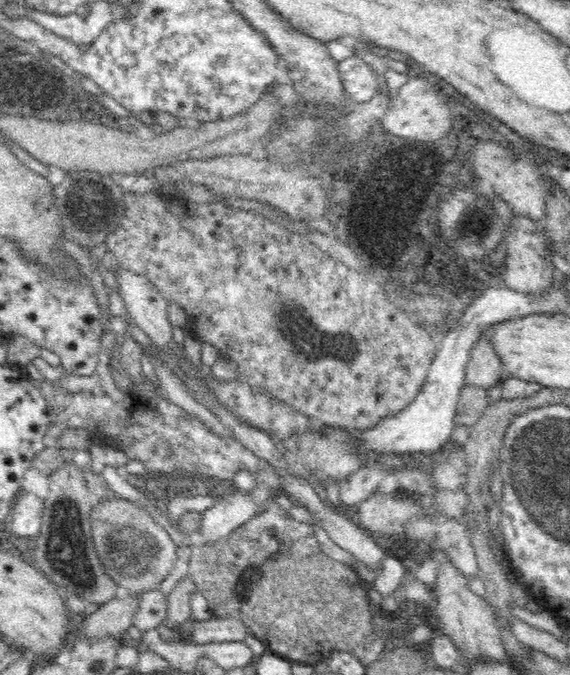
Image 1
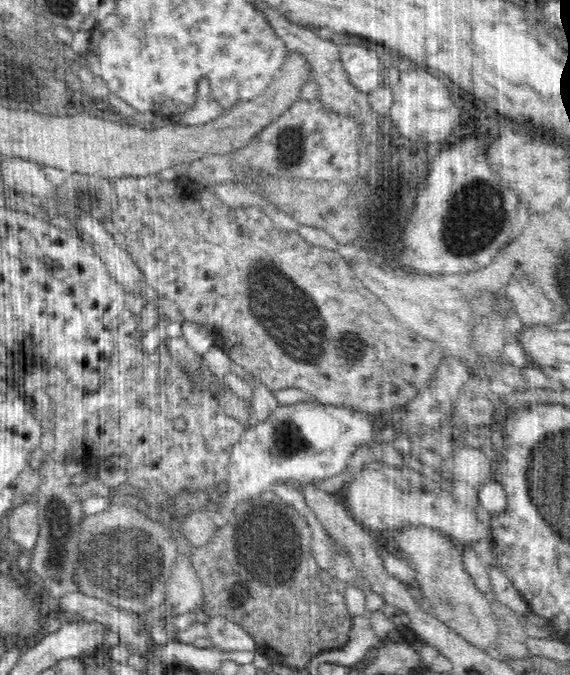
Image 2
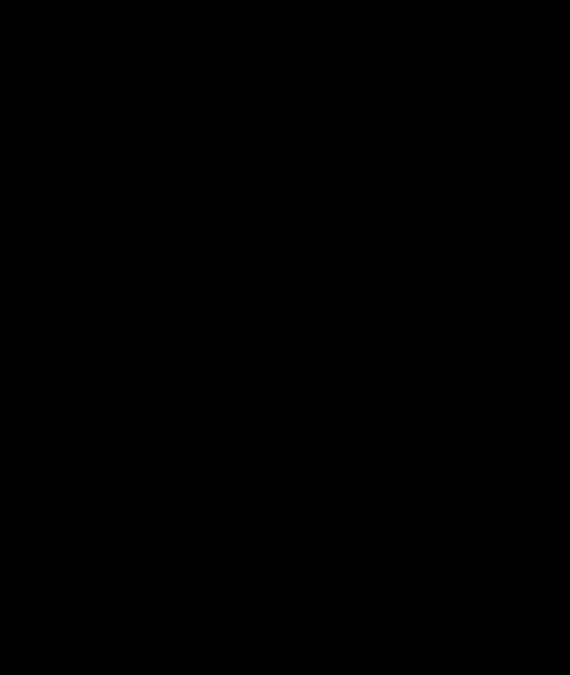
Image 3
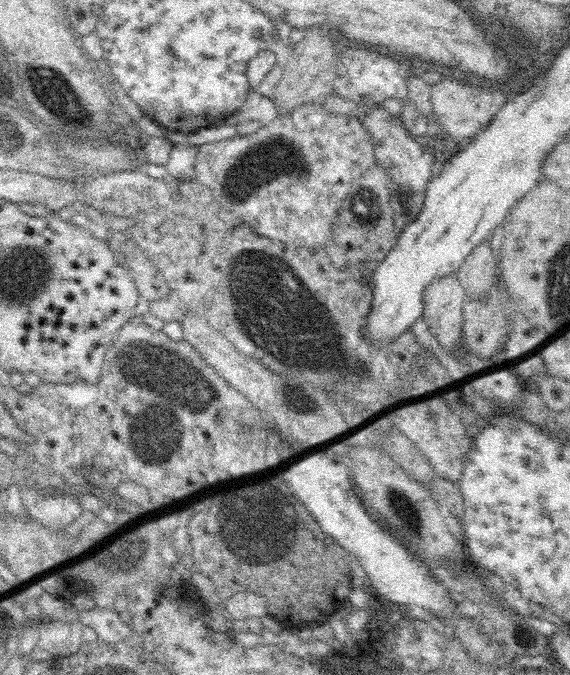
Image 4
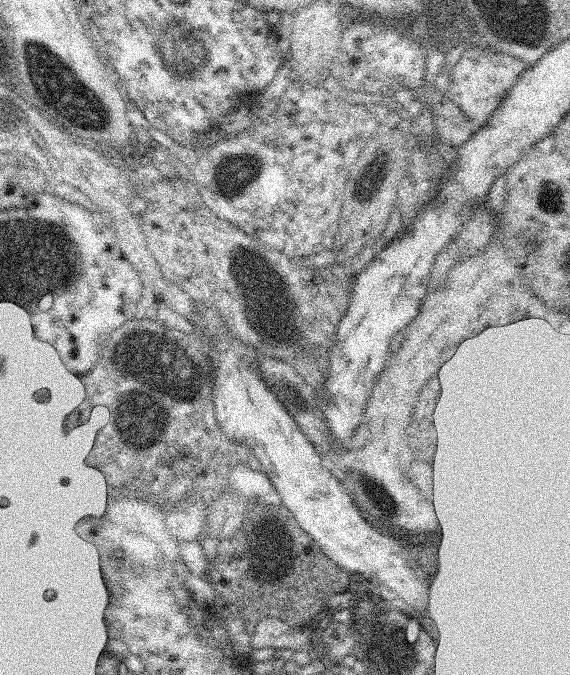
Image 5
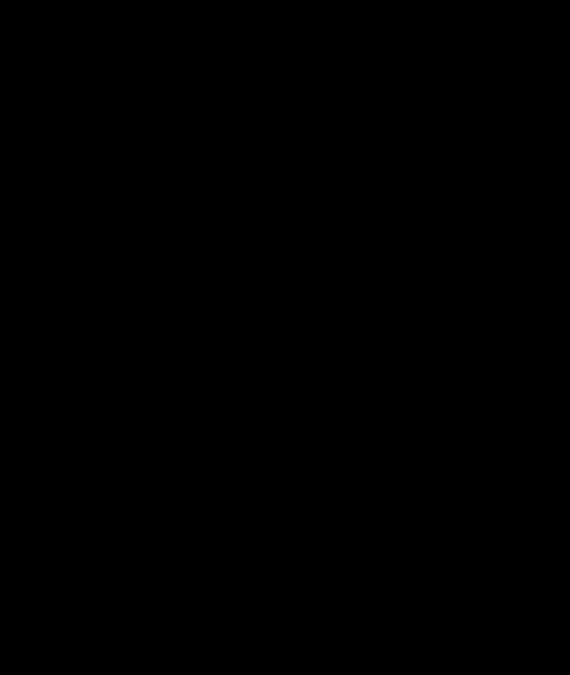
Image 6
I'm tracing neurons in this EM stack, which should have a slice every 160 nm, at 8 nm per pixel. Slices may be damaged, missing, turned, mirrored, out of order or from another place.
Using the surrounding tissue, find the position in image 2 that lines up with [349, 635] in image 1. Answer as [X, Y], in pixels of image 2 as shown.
[342, 638]

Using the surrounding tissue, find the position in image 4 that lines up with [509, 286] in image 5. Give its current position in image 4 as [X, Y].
[511, 298]

